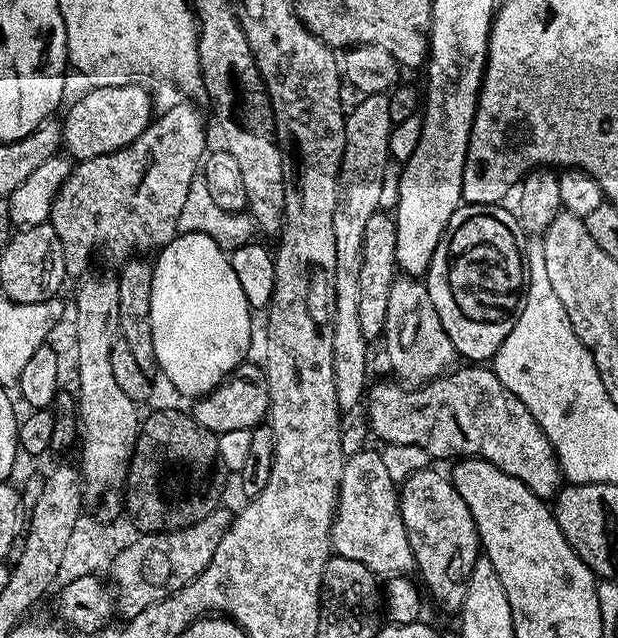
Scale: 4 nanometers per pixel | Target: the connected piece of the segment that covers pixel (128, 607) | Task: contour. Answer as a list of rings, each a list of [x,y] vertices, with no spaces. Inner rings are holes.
[[[213,510],[199,523],[139,534],[126,549],[116,553],[110,562],[108,574],[112,584],[113,606],[118,615],[123,615],[123,620],[134,619],[144,613],[146,607],[156,605],[168,596],[176,594],[204,570],[217,543],[230,527],[231,512],[222,510]]]

